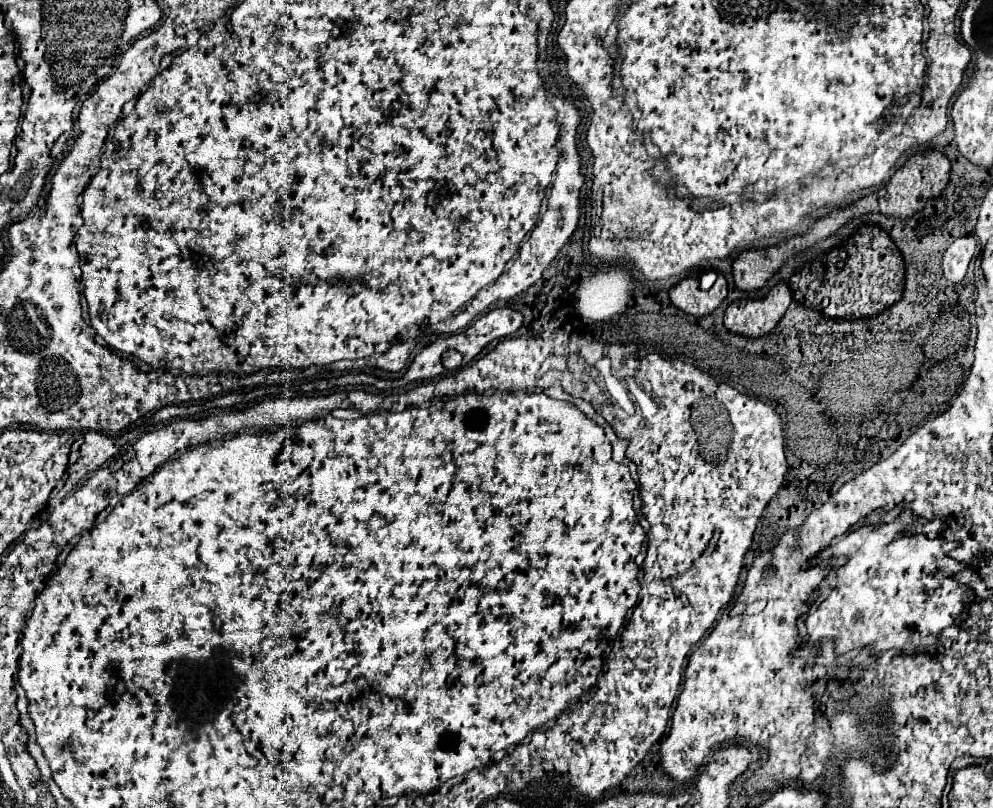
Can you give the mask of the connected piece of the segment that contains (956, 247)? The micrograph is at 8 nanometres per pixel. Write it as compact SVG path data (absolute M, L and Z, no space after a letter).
M959 237L947 247L947 251L943 255L943 277L947 281L959 283L965 279L965 273L967 273L969 261L973 259L975 247L977 247L977 243L973 237Z

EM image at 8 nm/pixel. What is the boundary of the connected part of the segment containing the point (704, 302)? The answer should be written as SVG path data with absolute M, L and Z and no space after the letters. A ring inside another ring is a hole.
M718 273L718 278L709 291L701 291L695 277L683 279L669 291L671 303L693 317L711 315L727 297L727 281Z

